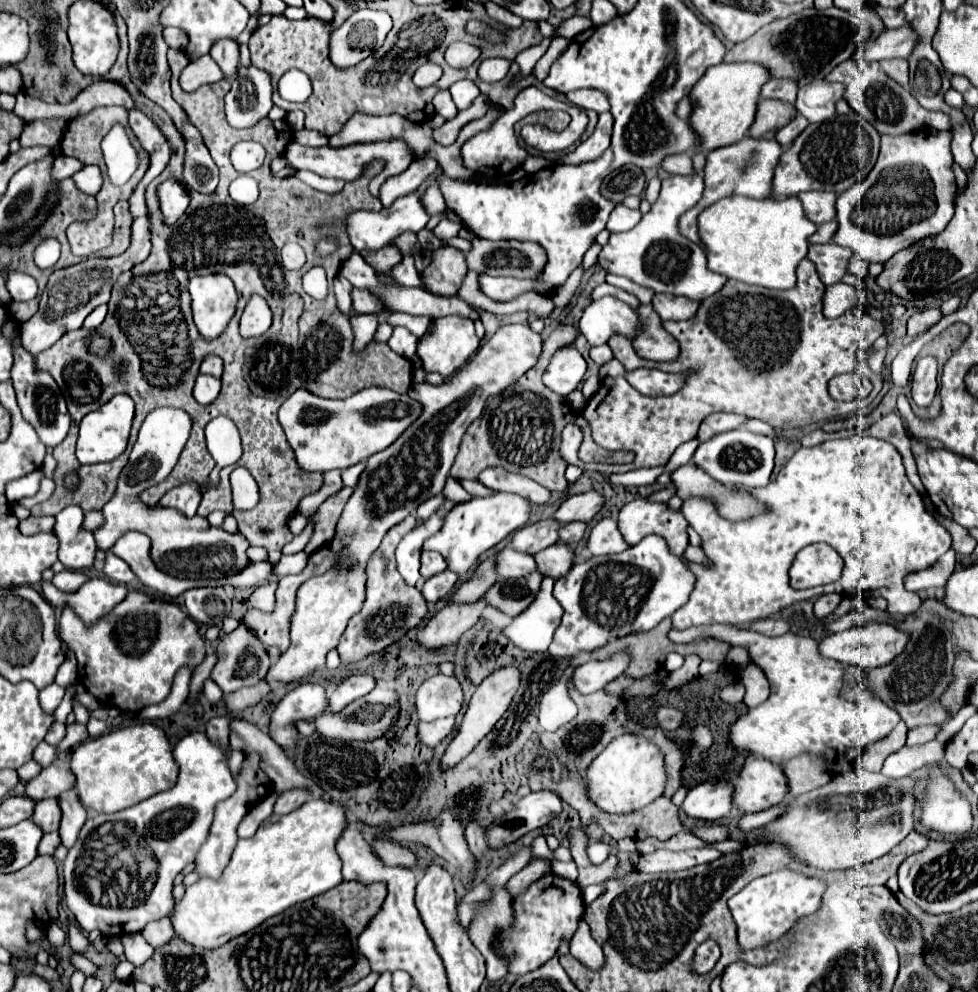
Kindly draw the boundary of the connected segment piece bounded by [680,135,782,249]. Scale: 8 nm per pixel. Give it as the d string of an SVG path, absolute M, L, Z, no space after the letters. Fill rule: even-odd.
M748 135L744 139L740 139L738 143L710 151L706 155L706 167L704 167L704 185L706 185L704 197L700 199L700 203L694 209L688 211L688 215L680 217L680 233L704 249L704 245L700 243L700 237L698 237L698 223L692 223L692 221L696 221L696 217L708 205L716 203L718 199L730 197L730 195L746 195L752 199L770 199L772 197L772 177L774 177L774 169L778 165L780 155L782 155L782 147L776 143L776 139L754 139Z

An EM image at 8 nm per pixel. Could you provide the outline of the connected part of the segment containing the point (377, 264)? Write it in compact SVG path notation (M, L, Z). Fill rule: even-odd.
M390 243L390 245L382 247L380 251L372 253L372 257L370 257L370 253L366 253L366 255L362 253L362 257L364 257L376 271L388 273L388 271L402 259L402 253L400 253L400 249L398 249L394 243Z

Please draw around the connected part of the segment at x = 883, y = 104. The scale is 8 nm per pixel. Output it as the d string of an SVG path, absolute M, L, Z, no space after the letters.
M848 59L846 63L840 63L832 73L826 75L826 81L840 81L846 85L846 101L850 107L868 119L880 133L900 135L908 133L912 129L920 127L936 127L936 129L948 129L952 131L952 117L944 111L928 111L920 107L920 103L914 99L914 95L892 81L878 63L856 63L856 59Z

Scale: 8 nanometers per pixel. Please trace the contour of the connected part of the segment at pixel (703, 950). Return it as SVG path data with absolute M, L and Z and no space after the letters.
M704 941L698 951L696 951L696 957L694 957L694 969L696 973L704 973L706 969L712 969L718 961L718 945L712 943L712 941Z

